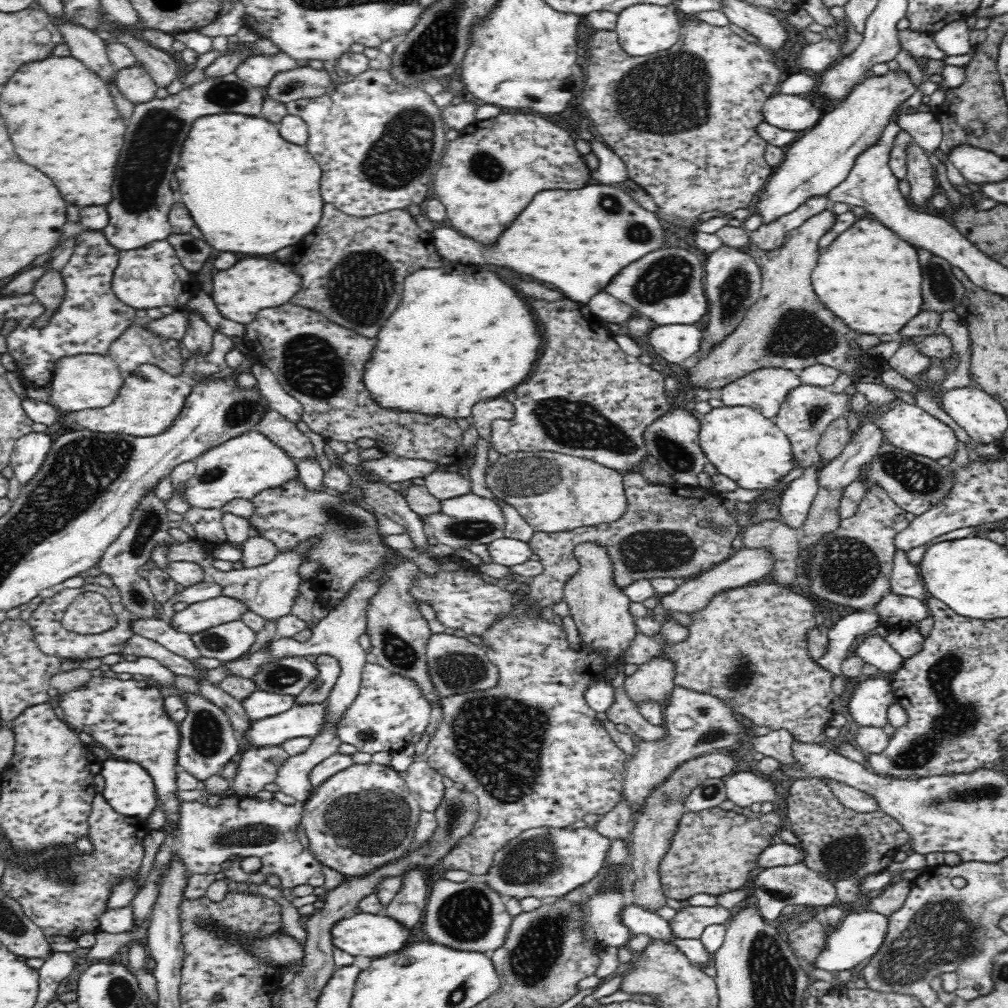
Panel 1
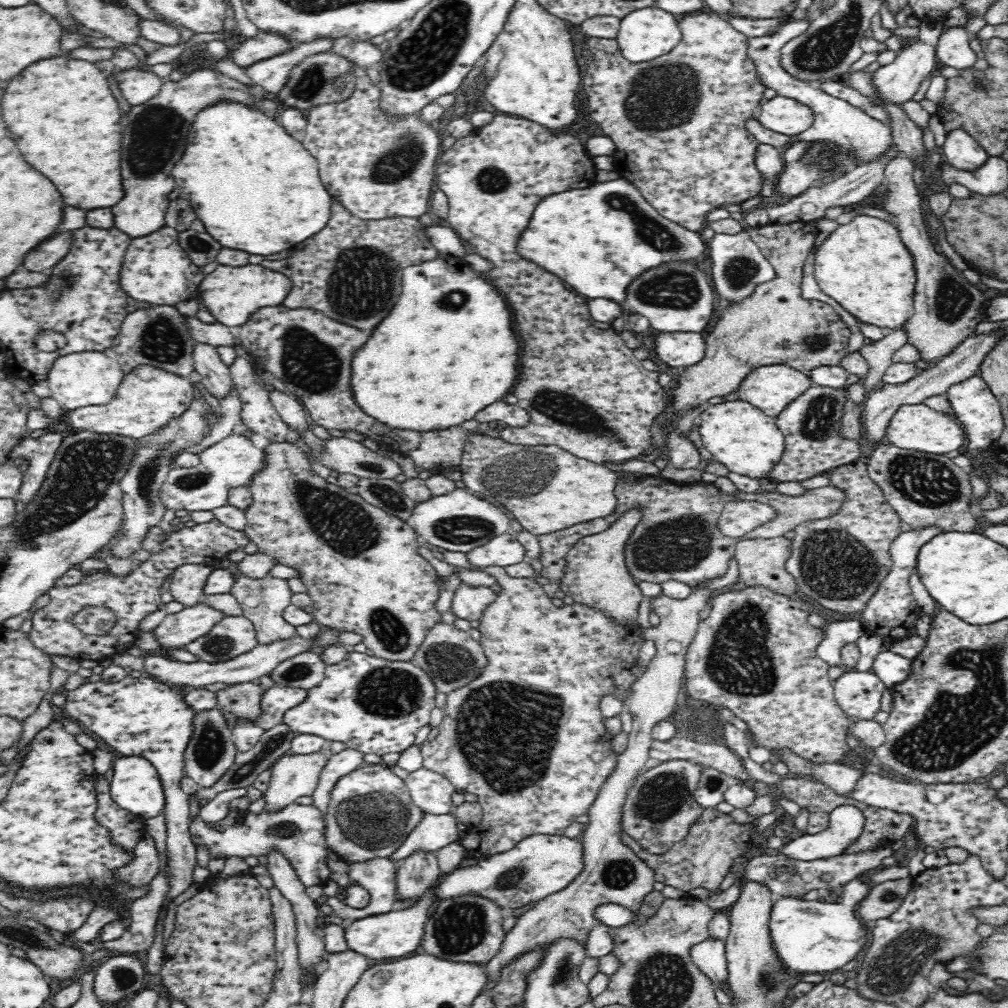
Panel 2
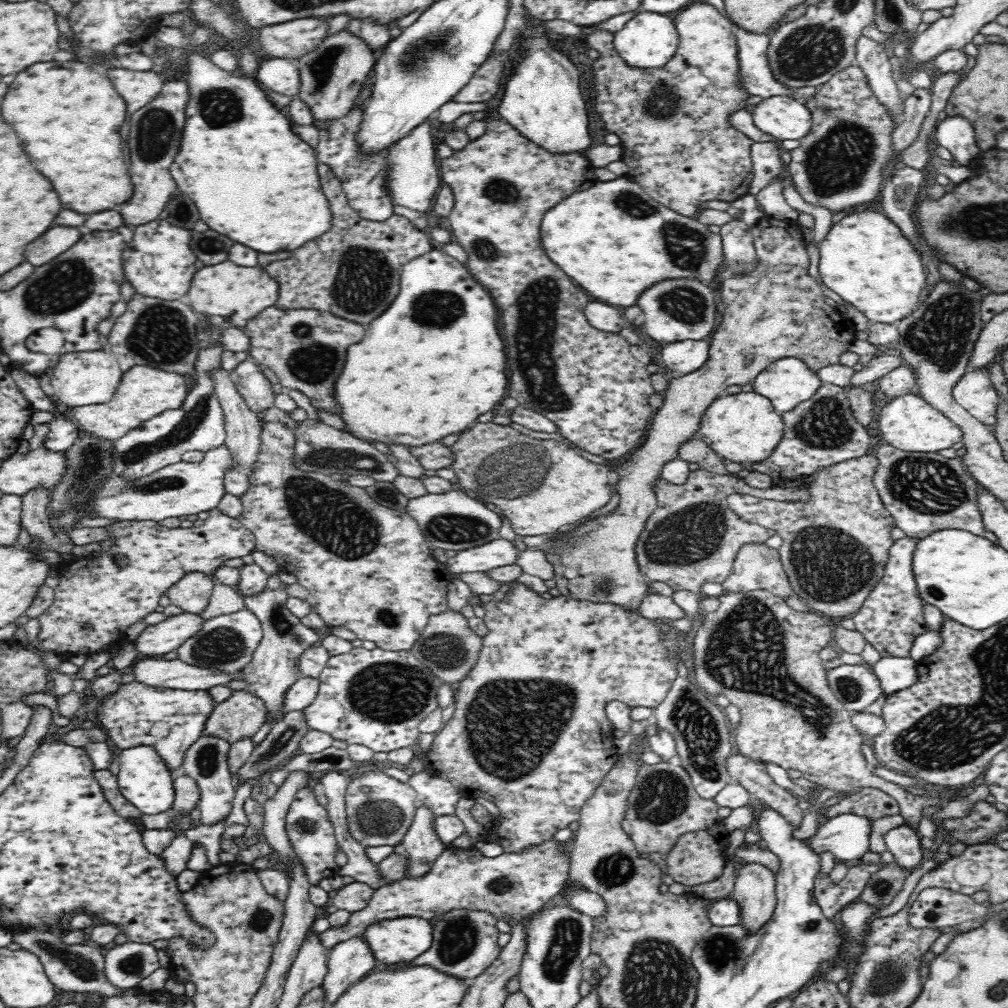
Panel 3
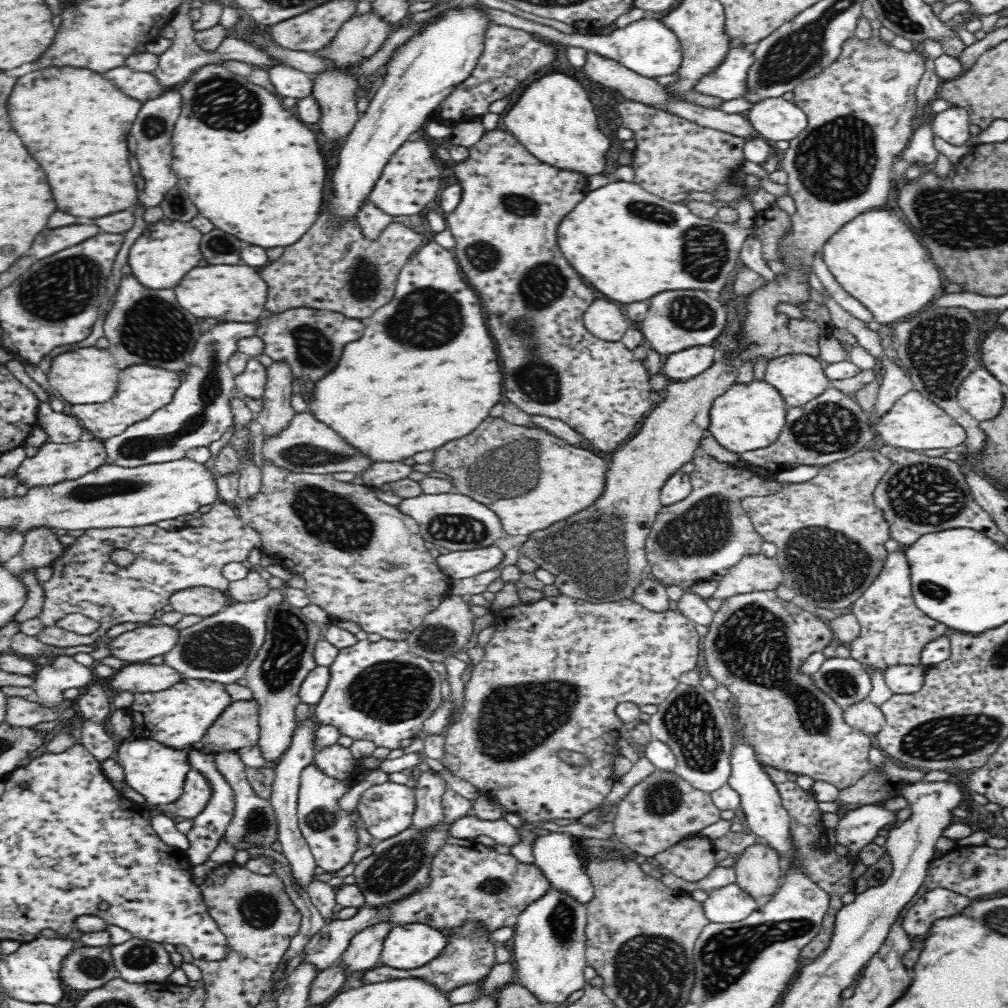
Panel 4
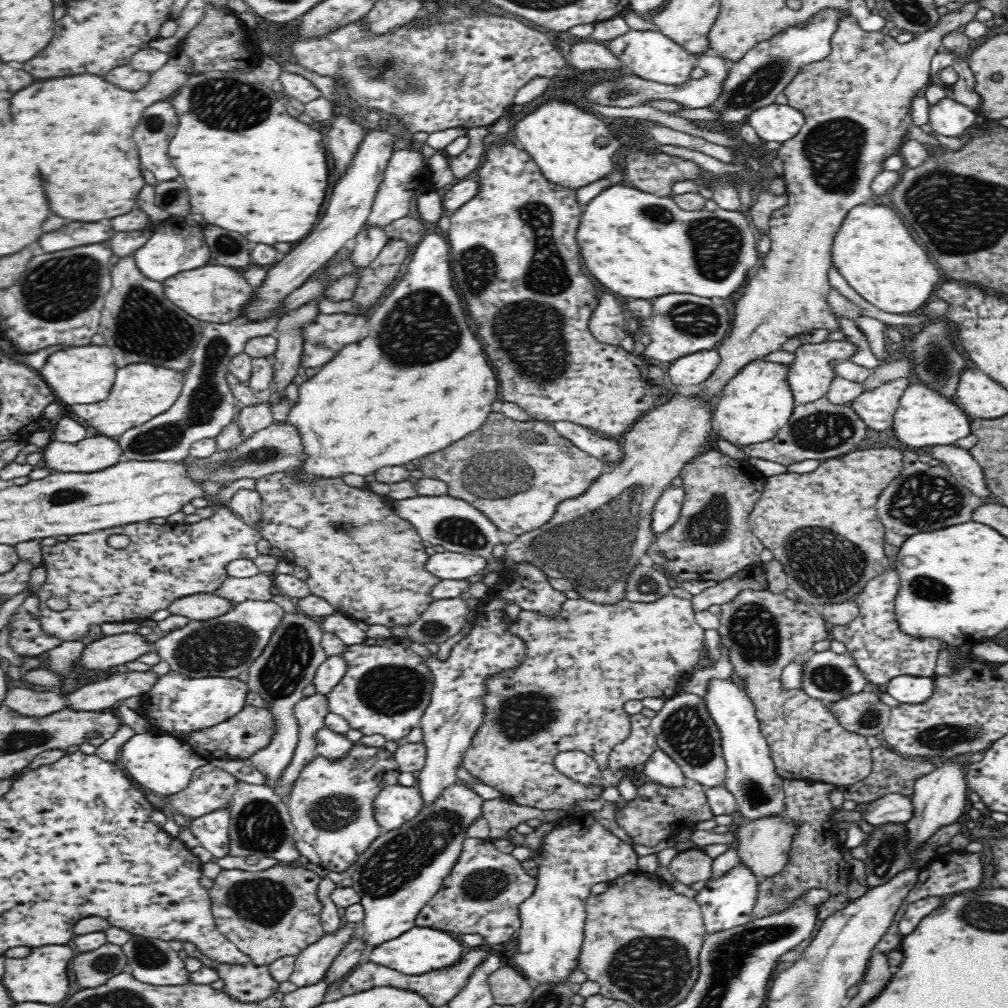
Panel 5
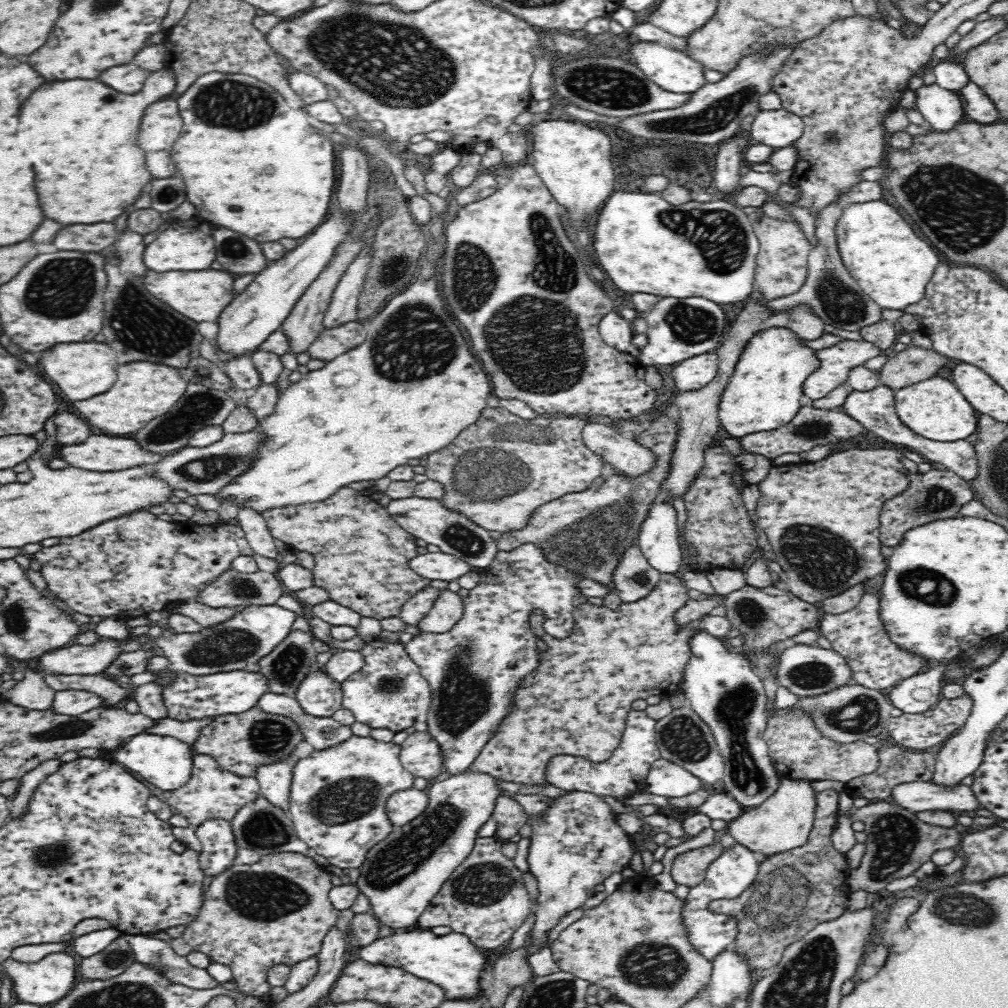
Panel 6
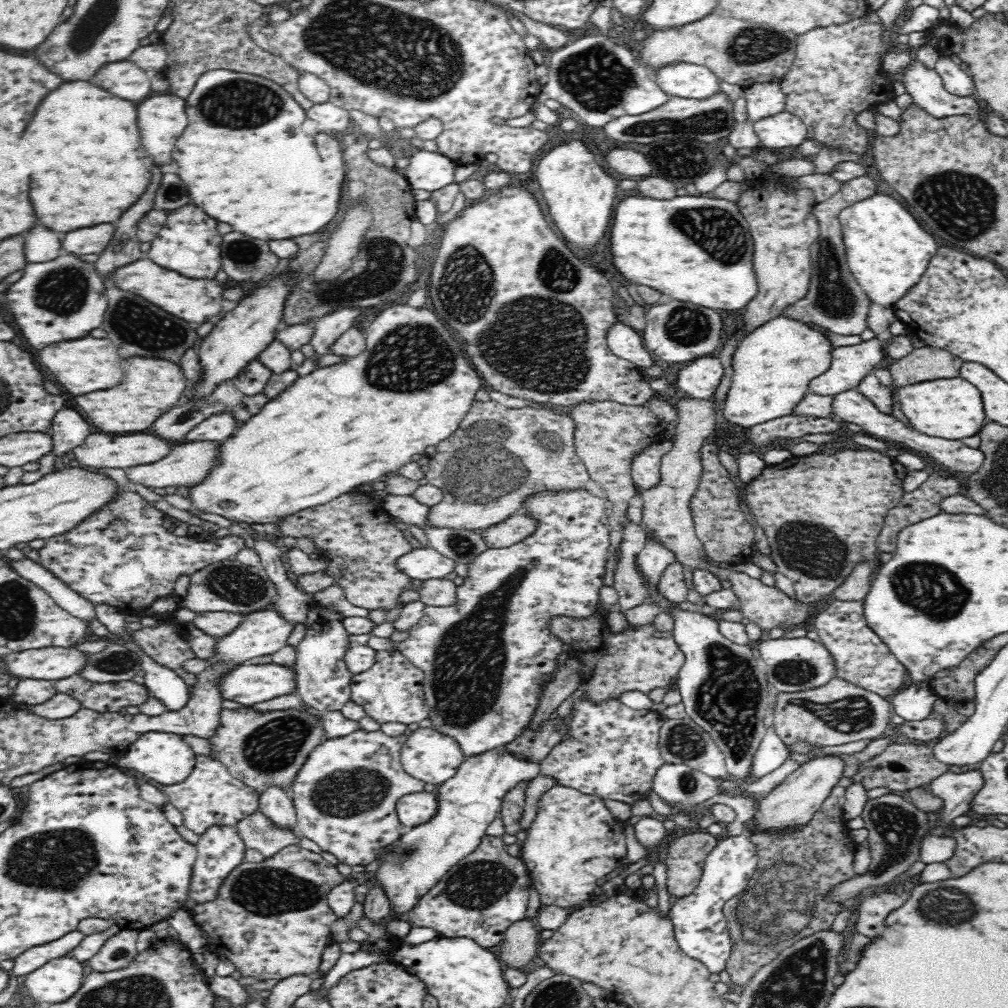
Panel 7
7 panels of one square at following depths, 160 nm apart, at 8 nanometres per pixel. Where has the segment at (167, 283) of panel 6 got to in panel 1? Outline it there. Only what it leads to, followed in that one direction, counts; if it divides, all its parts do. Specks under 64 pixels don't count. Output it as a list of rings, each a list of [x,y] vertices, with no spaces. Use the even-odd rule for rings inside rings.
[[[244,258],[230,270],[222,270],[214,276],[213,301],[224,318],[248,324],[256,318],[259,310],[286,304],[300,290],[300,276],[280,262],[270,262],[264,258]]]

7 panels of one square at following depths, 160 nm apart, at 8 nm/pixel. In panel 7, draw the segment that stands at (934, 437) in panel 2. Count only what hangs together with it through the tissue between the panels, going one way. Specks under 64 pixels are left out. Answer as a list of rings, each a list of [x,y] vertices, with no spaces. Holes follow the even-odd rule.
[[[939,378],[926,382],[897,387],[894,390],[894,397],[900,402],[900,410],[910,420],[913,428],[931,437],[945,438],[946,440],[961,440],[979,434],[979,430],[987,423],[984,411],[982,393],[965,378]]]

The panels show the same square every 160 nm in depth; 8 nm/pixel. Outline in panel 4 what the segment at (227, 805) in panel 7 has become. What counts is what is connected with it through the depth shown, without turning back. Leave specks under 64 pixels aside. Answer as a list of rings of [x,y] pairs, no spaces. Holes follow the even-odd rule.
[[[194,768],[186,775],[182,794],[174,802],[161,806],[163,814],[171,818],[182,816],[193,819],[206,808],[212,793],[210,781]]]

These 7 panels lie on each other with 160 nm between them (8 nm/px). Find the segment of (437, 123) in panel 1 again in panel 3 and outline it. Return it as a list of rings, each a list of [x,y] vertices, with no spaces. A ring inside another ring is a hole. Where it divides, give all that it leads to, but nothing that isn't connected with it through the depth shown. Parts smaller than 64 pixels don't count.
[[[358,101],[346,116],[333,121],[316,122],[320,132],[320,144],[316,148],[316,156],[318,156],[318,162],[330,167],[334,175],[342,181],[342,188],[347,195],[349,206],[366,220],[382,222],[394,214],[392,200],[384,187],[389,151],[382,150],[380,154],[374,154],[374,156],[359,154],[355,135],[362,122],[363,107],[364,104]]]

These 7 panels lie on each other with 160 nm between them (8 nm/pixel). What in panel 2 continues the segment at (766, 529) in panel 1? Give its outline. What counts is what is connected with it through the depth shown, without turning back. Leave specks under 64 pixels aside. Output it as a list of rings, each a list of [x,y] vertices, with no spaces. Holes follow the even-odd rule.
[[[783,536],[773,539],[744,539],[736,543],[733,558],[737,562],[738,584],[747,587],[764,586],[770,591],[790,597],[798,598],[797,586],[794,577],[786,570],[786,560],[790,556],[790,539]]]

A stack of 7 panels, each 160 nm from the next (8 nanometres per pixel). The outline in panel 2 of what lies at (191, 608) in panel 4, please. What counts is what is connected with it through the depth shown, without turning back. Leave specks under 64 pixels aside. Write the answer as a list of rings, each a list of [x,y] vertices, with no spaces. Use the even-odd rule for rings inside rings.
[[[185,564],[176,568],[170,582],[170,593],[174,601],[185,607],[202,603],[204,585],[213,570],[213,565],[201,564]]]

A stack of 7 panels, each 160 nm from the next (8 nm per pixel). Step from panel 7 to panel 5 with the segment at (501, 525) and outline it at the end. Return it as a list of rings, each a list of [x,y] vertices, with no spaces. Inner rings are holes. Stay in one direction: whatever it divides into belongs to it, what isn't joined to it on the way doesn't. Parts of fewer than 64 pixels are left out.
[[[674,395],[665,403],[657,403],[621,437],[624,456],[612,472],[601,474],[584,494],[558,502],[548,522],[517,535],[516,540],[507,544],[502,559],[505,568],[512,570],[518,562],[531,562],[552,578],[570,581],[573,588],[590,602],[613,605],[624,600],[624,584],[652,542],[650,524],[654,505],[670,482],[679,476],[686,462],[704,451],[708,432],[712,430],[712,412],[714,407],[706,407],[700,397],[694,396]]]

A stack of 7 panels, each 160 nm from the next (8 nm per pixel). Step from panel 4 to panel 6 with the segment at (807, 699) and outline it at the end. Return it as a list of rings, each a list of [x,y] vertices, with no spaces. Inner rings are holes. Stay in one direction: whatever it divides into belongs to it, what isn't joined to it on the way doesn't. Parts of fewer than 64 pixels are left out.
[[[746,584],[739,592],[726,596],[722,604],[726,608],[727,619],[730,620],[732,629],[736,628],[746,635],[746,644],[743,646],[746,653],[763,650],[772,643],[786,640],[803,630],[814,630],[819,633],[818,605],[804,602],[780,585],[756,588]],[[778,710],[776,716],[767,720],[763,737],[769,746],[771,763],[784,779],[838,780],[847,783],[874,772],[879,766],[878,745],[865,741],[838,744],[818,732],[814,721],[804,711]]]

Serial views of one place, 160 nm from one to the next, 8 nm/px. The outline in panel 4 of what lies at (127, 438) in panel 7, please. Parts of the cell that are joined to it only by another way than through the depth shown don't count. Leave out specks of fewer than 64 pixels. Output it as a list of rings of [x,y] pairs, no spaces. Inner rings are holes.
[[[50,440],[38,448],[38,453],[33,457],[26,457],[26,460],[15,470],[15,476],[20,478],[22,484],[30,486],[50,486],[62,480],[74,480],[82,474],[88,474],[90,470],[96,470],[98,466],[106,464],[106,448],[100,440],[77,441],[71,443],[56,443]]]

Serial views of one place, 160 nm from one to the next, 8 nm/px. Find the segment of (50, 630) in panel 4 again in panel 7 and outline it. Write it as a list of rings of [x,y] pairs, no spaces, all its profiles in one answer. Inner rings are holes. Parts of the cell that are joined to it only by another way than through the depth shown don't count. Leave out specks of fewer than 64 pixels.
[[[118,491],[108,504],[86,516],[72,530],[49,538],[39,550],[41,565],[95,605],[109,604],[128,614],[150,607],[157,597],[174,596],[174,583],[178,576],[190,576],[212,562],[230,560],[240,548],[244,548],[244,540],[235,535],[219,540],[212,539],[210,534],[195,539],[175,536],[162,525],[164,517],[163,512],[148,503],[139,493]]]

